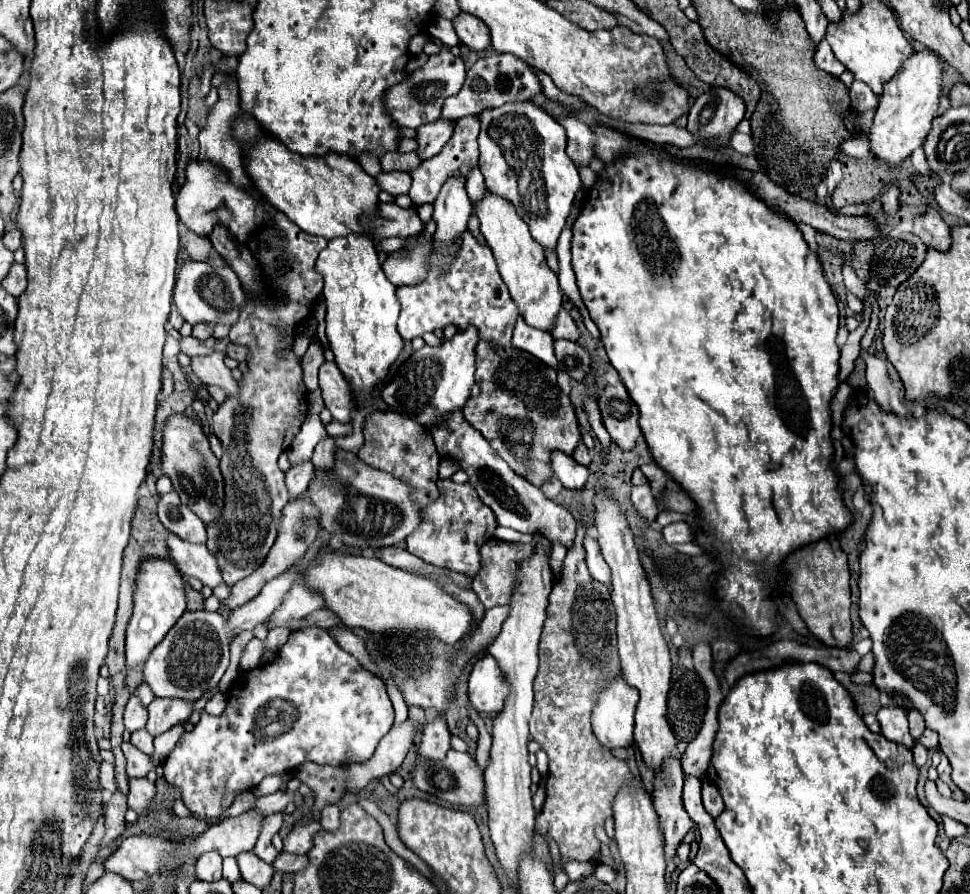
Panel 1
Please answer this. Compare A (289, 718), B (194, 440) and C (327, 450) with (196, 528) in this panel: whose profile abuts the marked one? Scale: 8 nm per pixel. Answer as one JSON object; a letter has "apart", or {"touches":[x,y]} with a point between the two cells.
{"A":"apart","B":{"touches":[188,507]},"C":"apart"}

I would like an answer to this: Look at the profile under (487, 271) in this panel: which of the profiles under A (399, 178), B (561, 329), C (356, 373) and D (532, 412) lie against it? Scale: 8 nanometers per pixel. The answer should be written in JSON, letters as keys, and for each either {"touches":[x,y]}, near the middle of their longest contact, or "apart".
{"A":"apart","B":"apart","C":{"touches":[398,316]},"D":{"touches":[494,343]}}

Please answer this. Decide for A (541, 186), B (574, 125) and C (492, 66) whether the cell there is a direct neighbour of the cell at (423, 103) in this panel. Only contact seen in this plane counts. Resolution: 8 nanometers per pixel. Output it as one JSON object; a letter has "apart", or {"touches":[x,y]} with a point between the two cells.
{"A":"apart","B":"apart","C":{"touches":[453,94]}}

